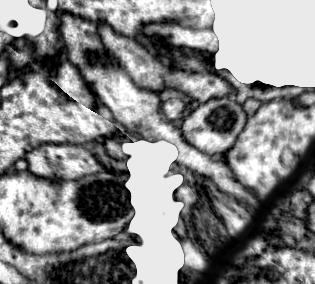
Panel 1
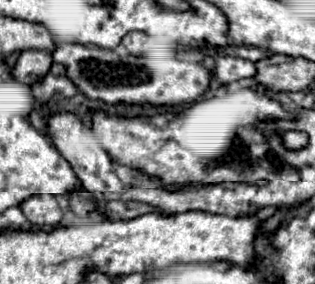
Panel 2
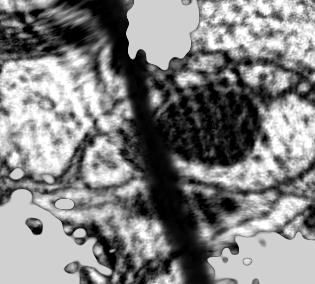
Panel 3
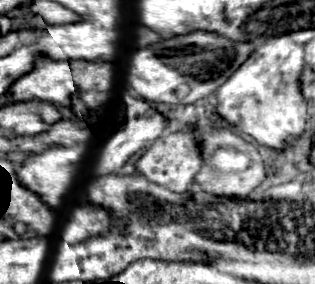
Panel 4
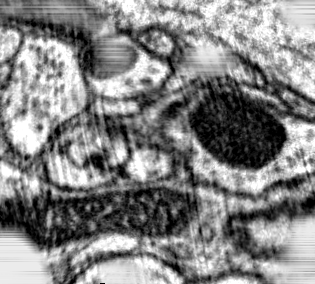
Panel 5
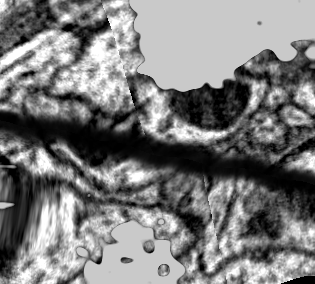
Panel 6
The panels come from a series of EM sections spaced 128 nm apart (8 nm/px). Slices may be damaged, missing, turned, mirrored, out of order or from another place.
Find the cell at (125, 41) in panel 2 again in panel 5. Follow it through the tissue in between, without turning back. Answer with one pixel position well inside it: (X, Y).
(161, 44)

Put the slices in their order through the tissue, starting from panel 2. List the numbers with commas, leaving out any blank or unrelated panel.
2, 6, 4, 5, 3, 1

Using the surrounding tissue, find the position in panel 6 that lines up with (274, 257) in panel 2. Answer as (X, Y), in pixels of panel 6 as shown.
(36, 274)

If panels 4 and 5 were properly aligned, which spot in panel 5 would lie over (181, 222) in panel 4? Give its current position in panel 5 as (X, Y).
(109, 219)

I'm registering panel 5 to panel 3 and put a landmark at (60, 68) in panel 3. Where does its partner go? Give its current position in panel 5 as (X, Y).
(61, 57)

